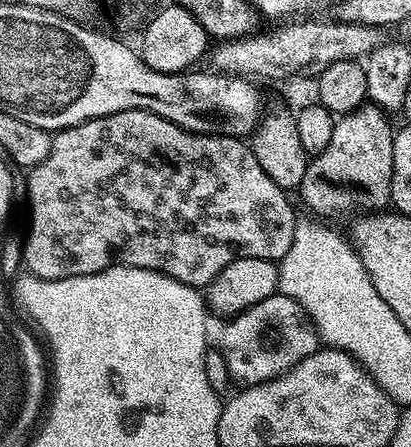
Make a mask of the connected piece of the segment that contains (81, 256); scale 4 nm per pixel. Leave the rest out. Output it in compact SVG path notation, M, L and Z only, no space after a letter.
M147 110L116 112L57 131L52 137L52 148L48 157L29 171L26 202L30 206L30 231L24 234L22 261L29 273L44 280L99 274L110 266L135 266L167 274L186 286L205 288L221 270L228 268L228 264L232 264L232 260L237 258L263 258L269 262L282 259L284 252L292 248L292 232L298 223L290 198L291 195L281 190L272 180L272 176L268 176L264 168L260 168L260 160L256 160L253 150L243 139L230 138L227 134L194 134Z

